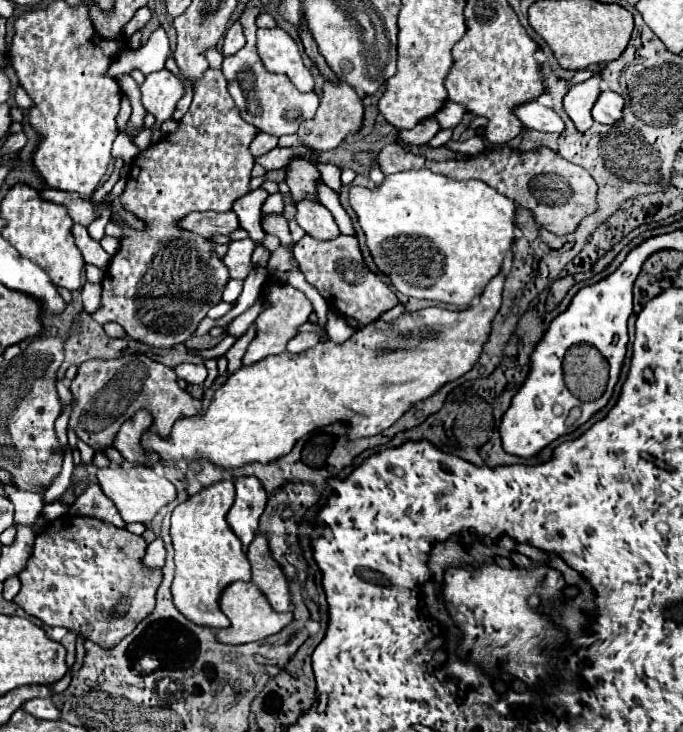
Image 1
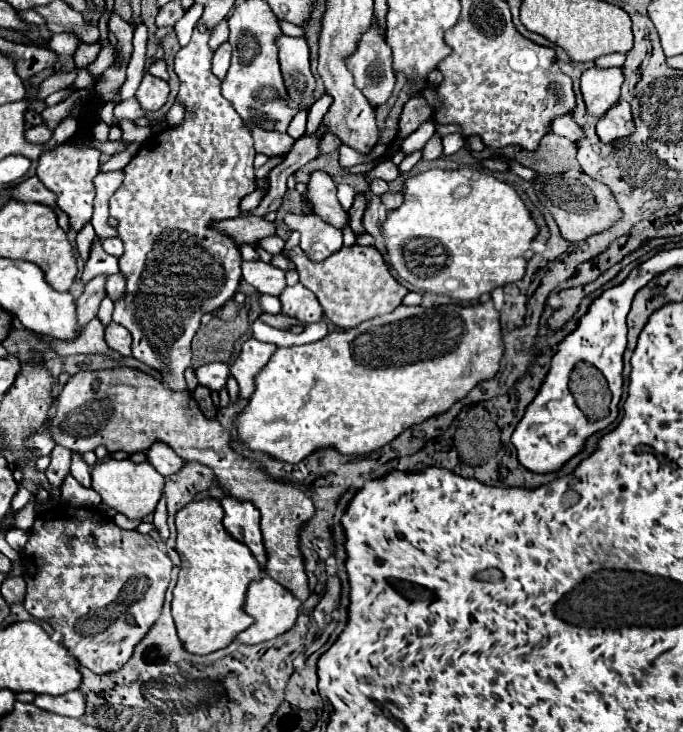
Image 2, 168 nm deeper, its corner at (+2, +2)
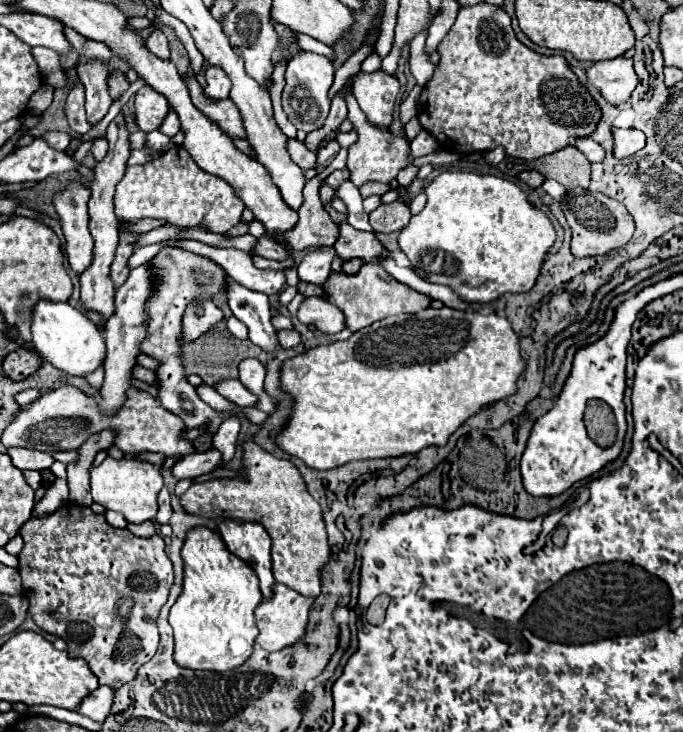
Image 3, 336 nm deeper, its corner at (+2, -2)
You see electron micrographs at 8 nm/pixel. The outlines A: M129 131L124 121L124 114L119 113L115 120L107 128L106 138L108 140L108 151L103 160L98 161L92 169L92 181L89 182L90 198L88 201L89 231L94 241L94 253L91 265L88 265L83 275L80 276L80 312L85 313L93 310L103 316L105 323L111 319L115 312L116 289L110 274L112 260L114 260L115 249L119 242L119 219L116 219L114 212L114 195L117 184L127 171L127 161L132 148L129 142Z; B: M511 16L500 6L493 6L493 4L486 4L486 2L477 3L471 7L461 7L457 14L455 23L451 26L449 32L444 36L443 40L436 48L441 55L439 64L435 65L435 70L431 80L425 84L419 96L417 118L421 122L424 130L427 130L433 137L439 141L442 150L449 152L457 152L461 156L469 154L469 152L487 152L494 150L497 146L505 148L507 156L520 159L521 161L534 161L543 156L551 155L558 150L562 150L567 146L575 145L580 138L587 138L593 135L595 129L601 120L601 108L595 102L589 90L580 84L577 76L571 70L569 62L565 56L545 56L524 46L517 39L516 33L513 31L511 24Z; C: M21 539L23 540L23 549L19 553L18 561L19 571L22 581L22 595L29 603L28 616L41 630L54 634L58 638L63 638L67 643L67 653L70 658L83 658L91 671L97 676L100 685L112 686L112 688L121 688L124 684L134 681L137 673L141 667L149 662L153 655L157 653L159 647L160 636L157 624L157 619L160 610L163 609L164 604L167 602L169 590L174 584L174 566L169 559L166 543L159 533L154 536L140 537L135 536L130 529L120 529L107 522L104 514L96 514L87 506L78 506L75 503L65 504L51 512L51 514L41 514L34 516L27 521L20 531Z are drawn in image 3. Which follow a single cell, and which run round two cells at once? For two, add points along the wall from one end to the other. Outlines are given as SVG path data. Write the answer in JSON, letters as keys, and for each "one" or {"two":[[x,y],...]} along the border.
{"A":"one","B":"one","C":"one"}

